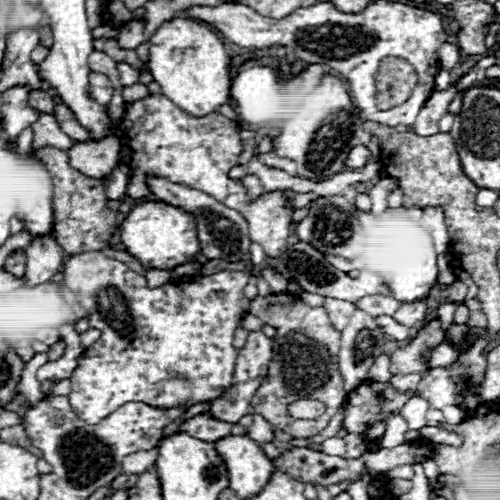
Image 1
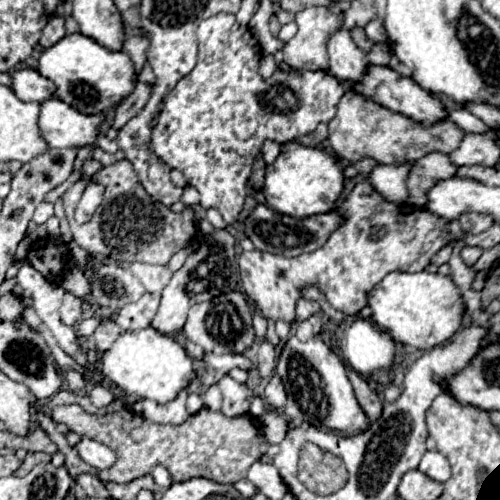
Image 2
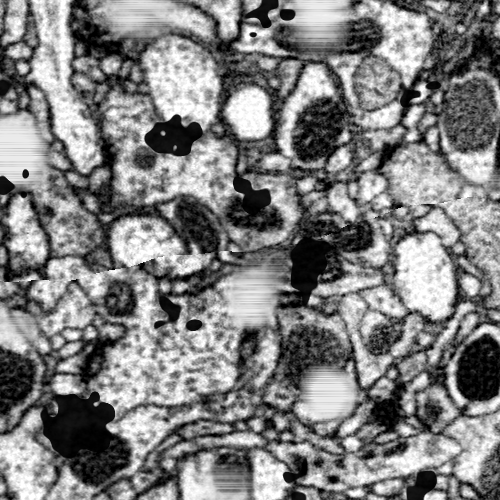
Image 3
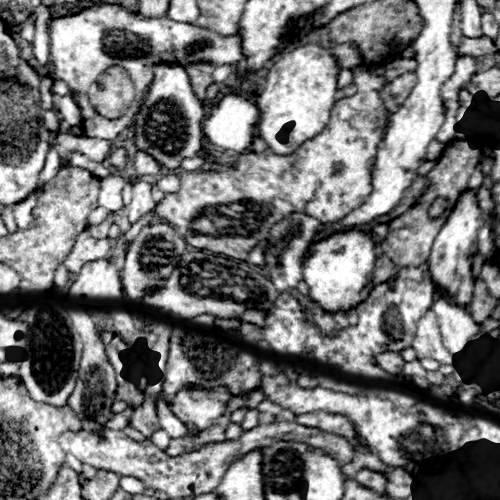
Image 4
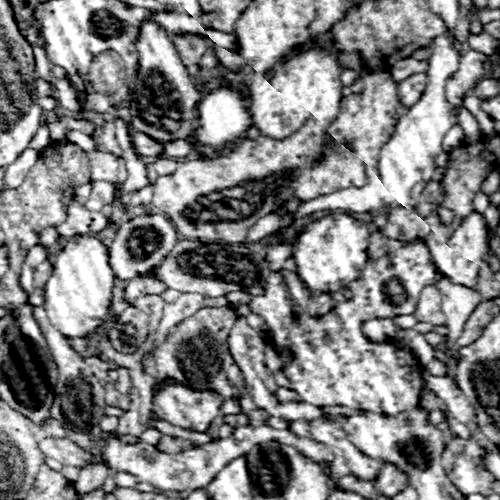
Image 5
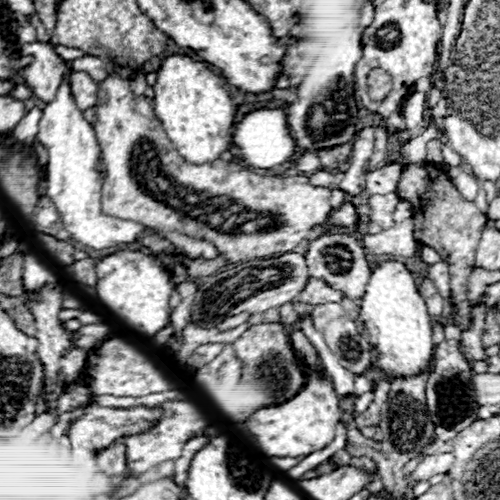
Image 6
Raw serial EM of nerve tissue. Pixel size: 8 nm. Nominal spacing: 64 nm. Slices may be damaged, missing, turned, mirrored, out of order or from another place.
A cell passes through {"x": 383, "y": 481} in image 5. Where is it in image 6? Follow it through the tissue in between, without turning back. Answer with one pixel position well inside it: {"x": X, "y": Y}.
{"x": 113, "y": 462}

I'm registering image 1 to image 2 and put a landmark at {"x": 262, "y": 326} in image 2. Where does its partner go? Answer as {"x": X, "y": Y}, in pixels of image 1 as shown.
{"x": 313, "y": 201}

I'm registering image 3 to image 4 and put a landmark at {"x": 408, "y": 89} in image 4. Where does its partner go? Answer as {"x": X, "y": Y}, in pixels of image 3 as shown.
{"x": 77, "y": 88}

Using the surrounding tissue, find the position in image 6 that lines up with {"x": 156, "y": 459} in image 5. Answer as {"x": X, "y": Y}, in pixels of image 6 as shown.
{"x": 335, "y": 480}

